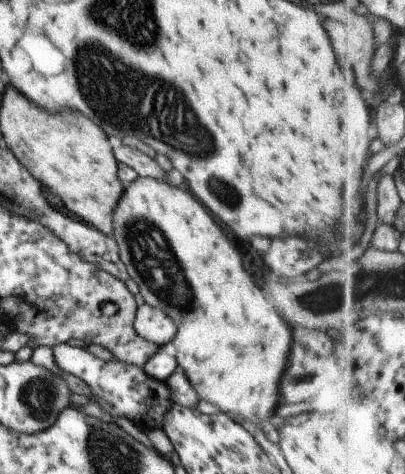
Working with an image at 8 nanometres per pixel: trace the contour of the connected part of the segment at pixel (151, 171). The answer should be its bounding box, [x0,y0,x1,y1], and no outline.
[109,137,166,180]

